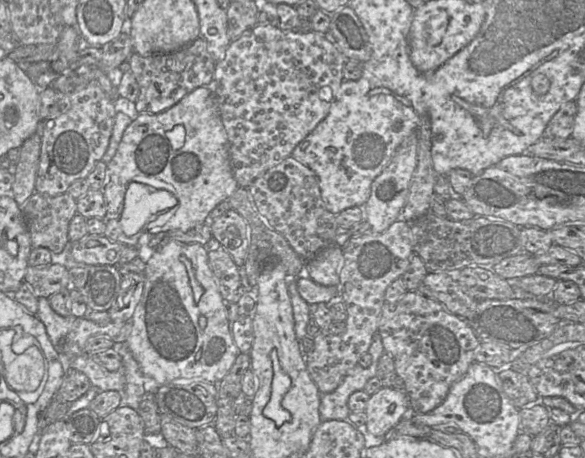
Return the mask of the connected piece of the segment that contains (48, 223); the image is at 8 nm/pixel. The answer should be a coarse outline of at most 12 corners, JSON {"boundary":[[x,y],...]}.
{"boundary":[[34,192],[21,206],[32,247],[69,249],[77,200]]}

